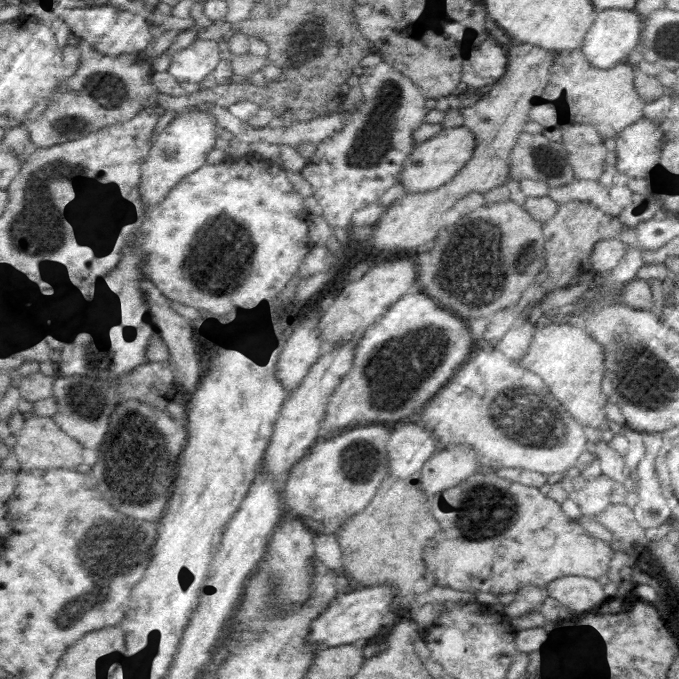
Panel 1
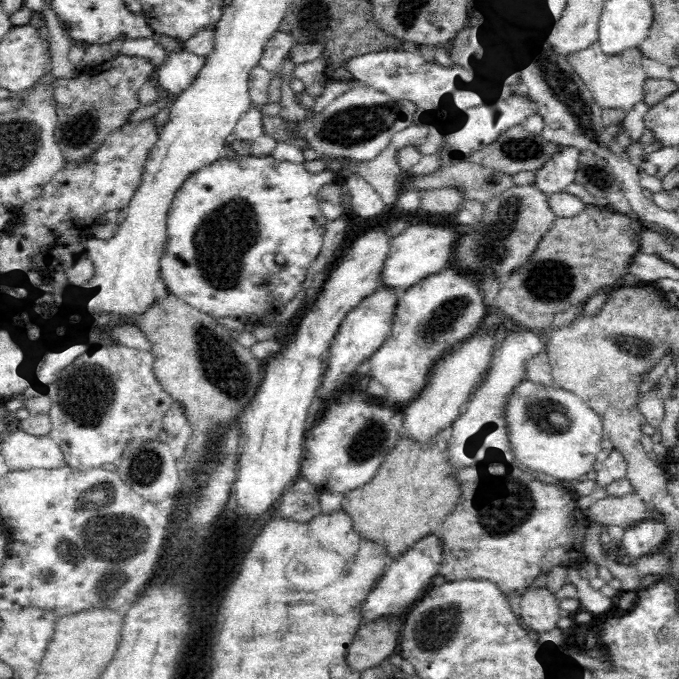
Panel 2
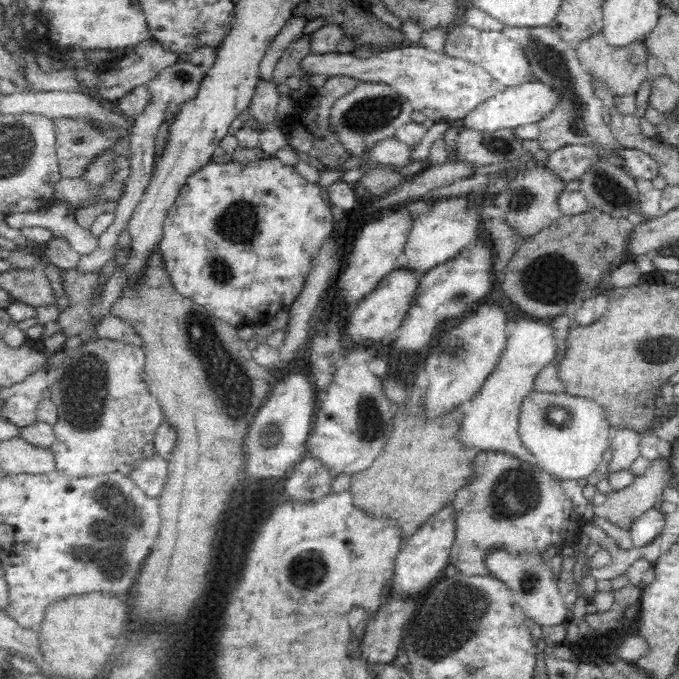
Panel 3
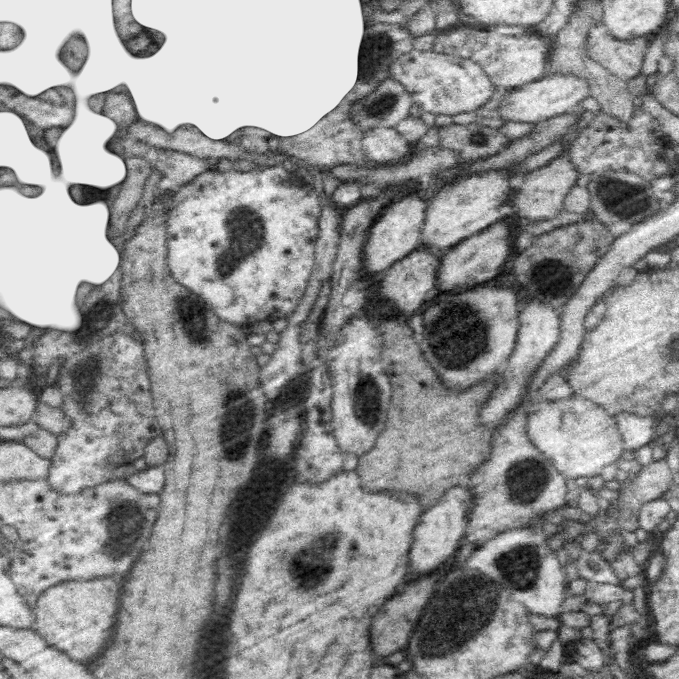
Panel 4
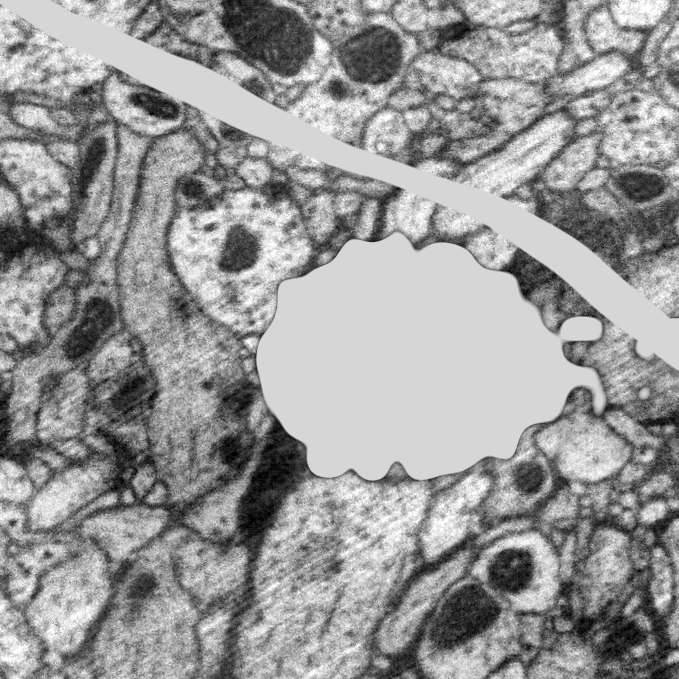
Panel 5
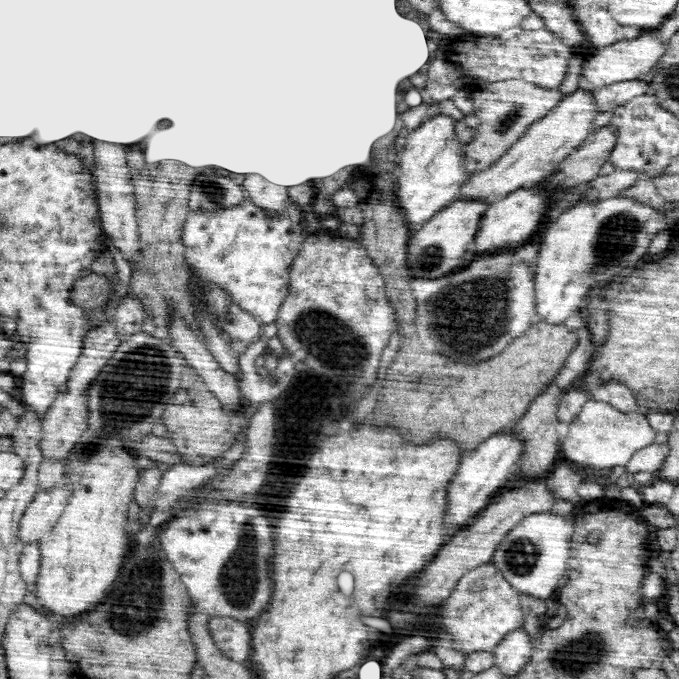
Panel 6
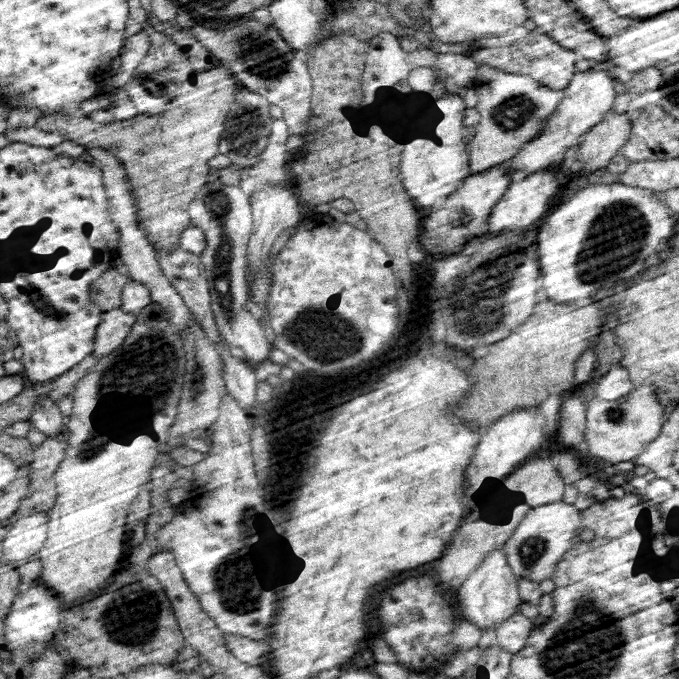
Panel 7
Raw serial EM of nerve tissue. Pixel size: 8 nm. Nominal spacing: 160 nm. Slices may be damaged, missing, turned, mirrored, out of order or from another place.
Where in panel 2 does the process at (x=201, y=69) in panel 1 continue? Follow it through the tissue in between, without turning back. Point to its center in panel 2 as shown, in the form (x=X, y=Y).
(x=181, y=67)

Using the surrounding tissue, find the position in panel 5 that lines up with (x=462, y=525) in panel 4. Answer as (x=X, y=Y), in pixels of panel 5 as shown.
(x=456, y=535)

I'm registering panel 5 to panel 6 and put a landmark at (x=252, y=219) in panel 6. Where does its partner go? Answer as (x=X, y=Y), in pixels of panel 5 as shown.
(x=247, y=227)

